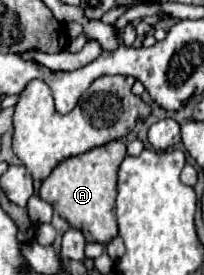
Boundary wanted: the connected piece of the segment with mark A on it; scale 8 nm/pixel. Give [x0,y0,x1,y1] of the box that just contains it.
[38,138,126,244]

